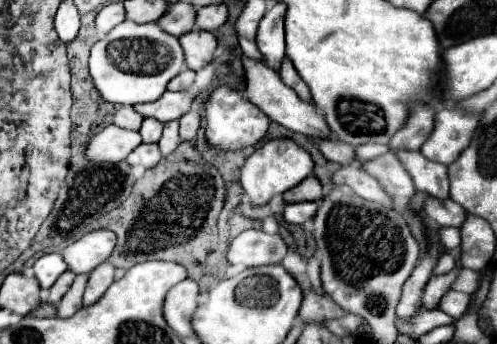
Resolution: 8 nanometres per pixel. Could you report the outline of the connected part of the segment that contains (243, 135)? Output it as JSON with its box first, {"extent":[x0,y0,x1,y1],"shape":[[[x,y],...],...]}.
{"extent":[205,85,271,151],"shape":[[[219,85],[205,101],[205,137],[209,147],[217,151],[239,151],[259,143],[269,129],[271,119],[259,111],[247,97],[229,85]]]}

